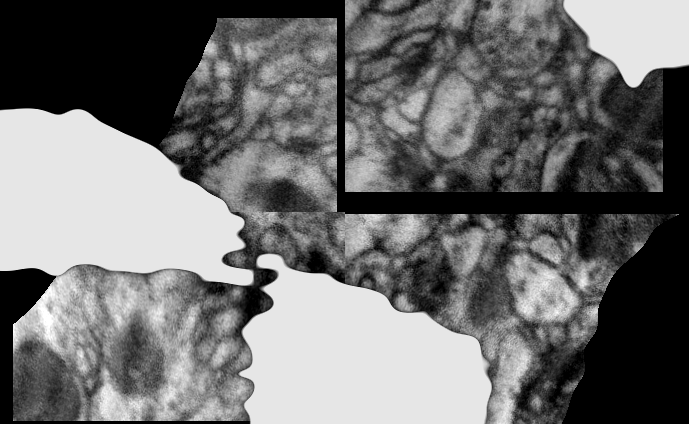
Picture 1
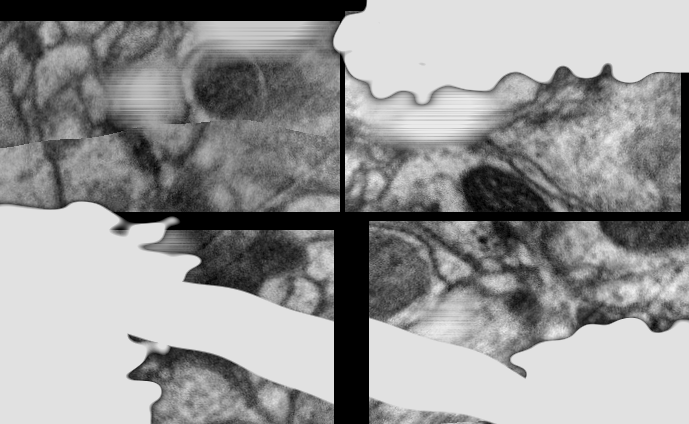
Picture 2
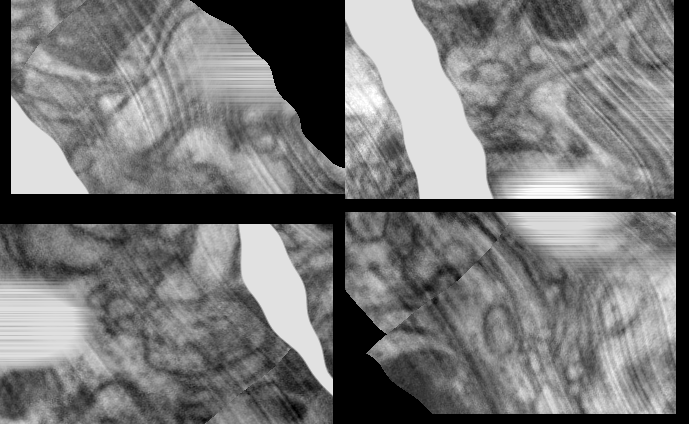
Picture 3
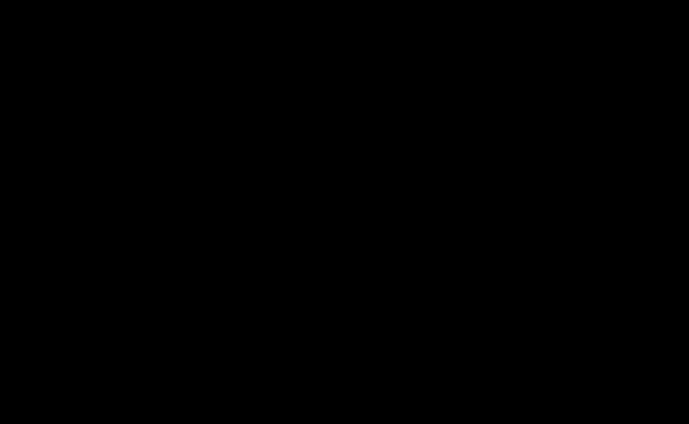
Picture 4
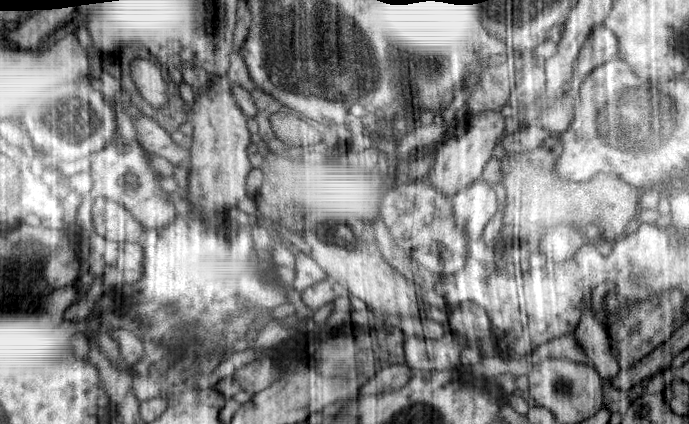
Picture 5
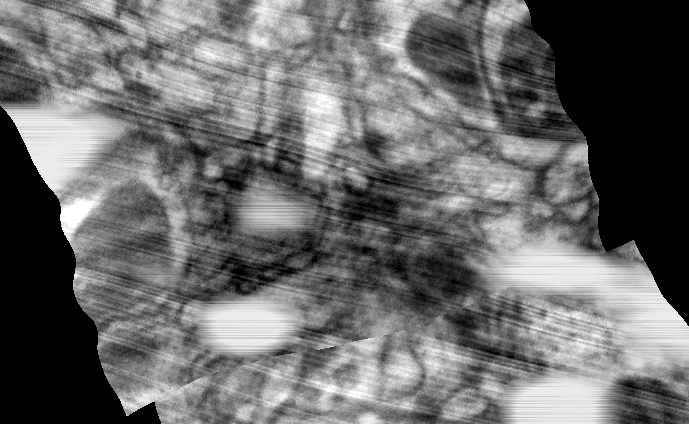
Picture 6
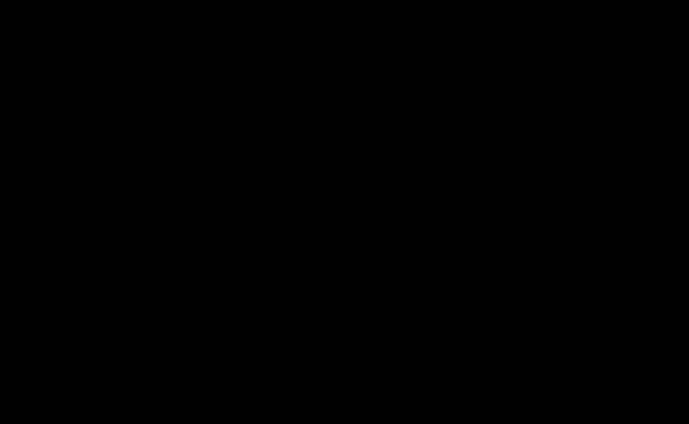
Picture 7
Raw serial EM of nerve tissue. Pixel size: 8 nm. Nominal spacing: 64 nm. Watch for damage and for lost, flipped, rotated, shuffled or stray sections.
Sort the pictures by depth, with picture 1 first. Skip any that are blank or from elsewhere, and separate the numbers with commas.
1, 3, 5, 6, 2

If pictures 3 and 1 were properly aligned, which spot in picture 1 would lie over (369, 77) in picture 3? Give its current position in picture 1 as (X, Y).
(381, 239)

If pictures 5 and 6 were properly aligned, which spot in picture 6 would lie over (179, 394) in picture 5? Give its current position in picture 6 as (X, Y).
(485, 253)

